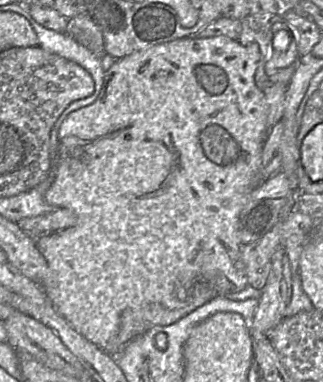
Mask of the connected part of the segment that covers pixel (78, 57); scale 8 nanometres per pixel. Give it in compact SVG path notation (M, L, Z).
M29 20L29 23L37 35L38 47L77 63L94 80L94 92L88 97L70 103L59 117L59 121L63 121L71 112L92 104L98 97L105 76L101 56L95 56L89 49L76 42L67 33L45 28L33 20Z

